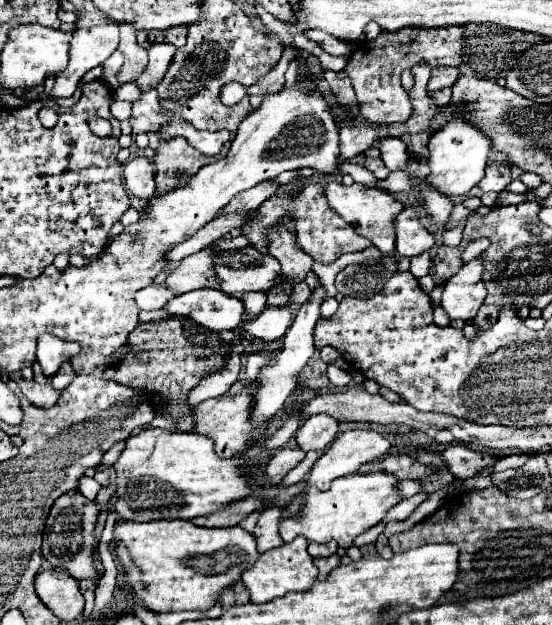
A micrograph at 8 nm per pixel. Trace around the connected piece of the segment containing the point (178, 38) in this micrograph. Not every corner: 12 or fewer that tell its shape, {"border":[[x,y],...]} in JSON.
{"border":[[168,29],[166,33],[148,33],[151,44],[170,43],[182,47],[188,29]]}

